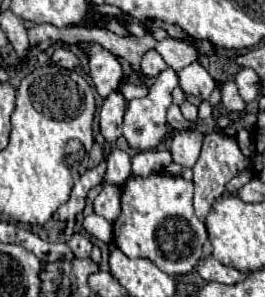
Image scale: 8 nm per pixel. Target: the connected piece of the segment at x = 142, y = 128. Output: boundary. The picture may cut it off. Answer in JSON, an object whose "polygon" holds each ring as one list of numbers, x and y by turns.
{"polygon":[[172,67,162,71,150,93,142,99,132,99,124,115,124,137,136,149,154,149,166,135,166,109,172,105,172,89,178,85,178,75]]}

